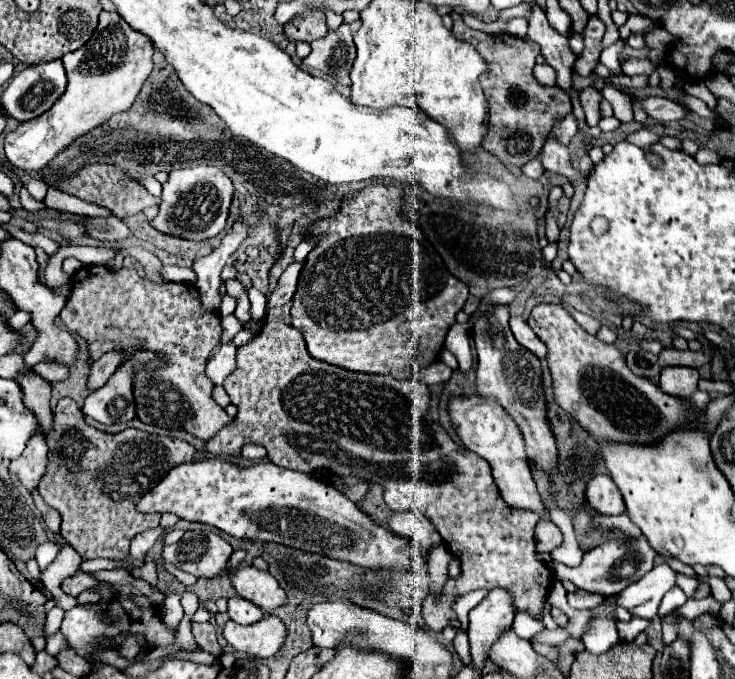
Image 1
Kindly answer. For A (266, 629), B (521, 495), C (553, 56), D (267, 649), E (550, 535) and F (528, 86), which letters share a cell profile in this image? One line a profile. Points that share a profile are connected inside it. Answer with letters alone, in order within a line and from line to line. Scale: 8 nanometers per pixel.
A D
B
C
E
F

